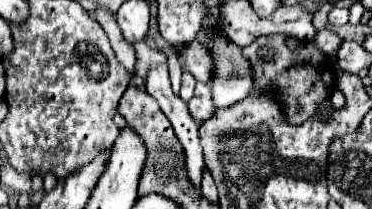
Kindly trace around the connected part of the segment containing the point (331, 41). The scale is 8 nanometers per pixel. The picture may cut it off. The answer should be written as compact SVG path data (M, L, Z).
M321 30L321 32L317 32L317 36L315 36L315 46L321 48L321 52L327 55L330 55L339 44L341 44L339 36L333 34L333 32L329 32L329 30Z

